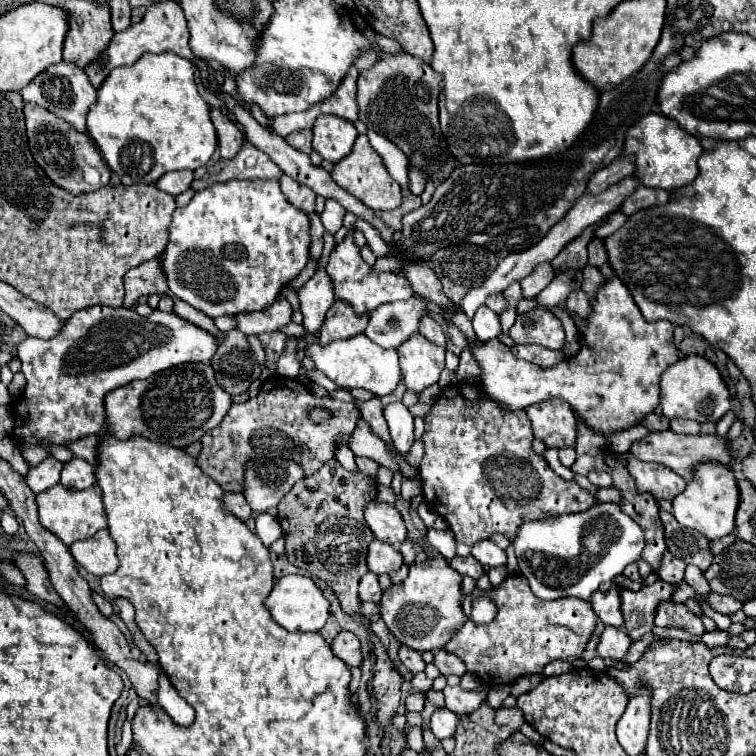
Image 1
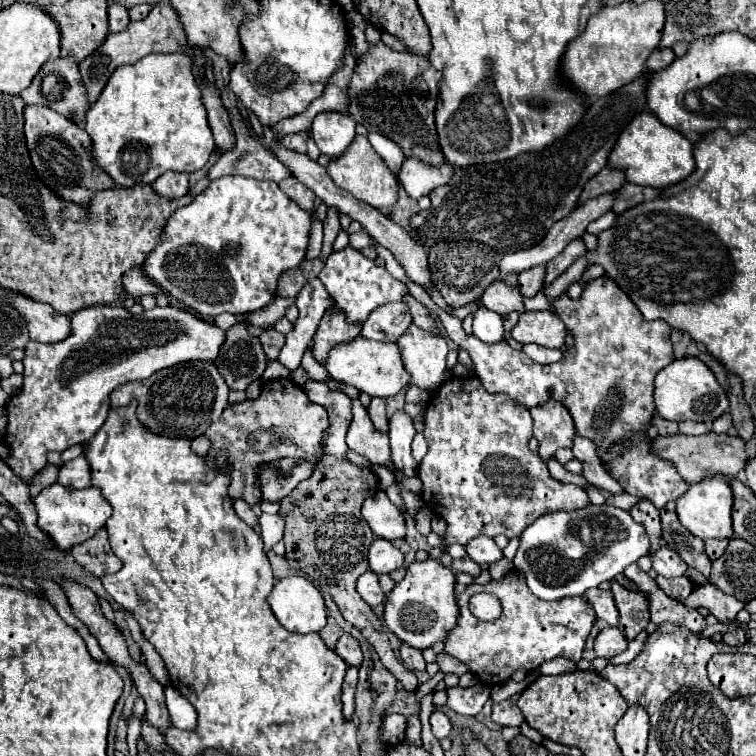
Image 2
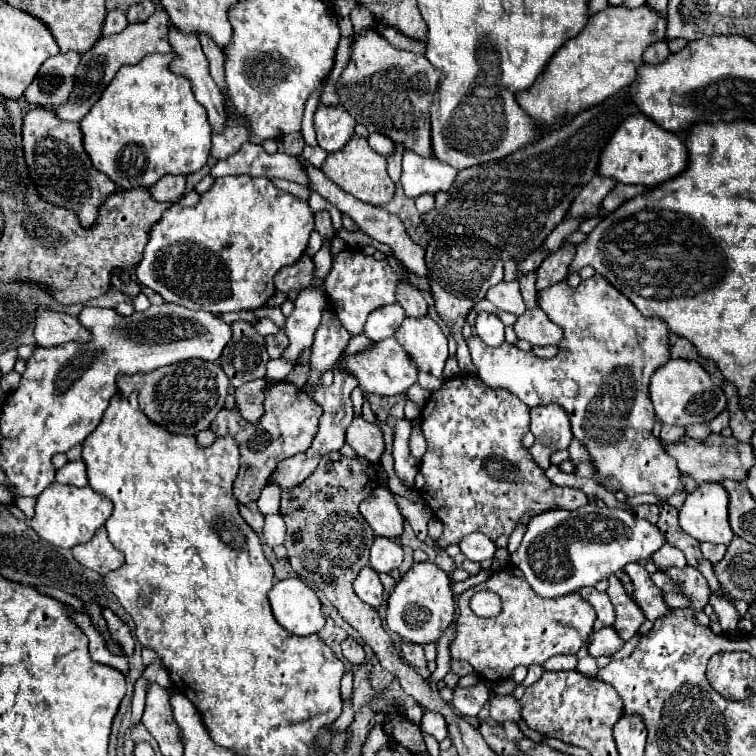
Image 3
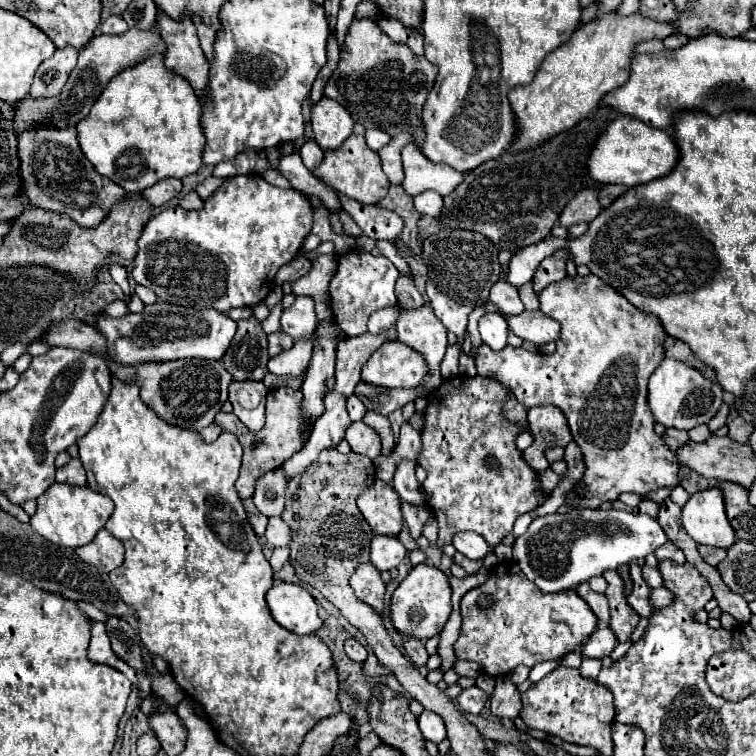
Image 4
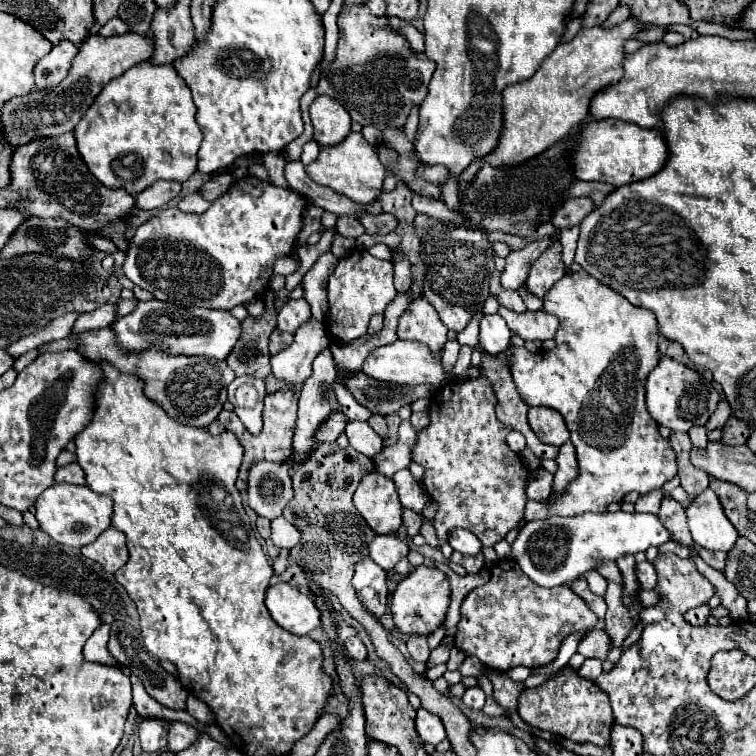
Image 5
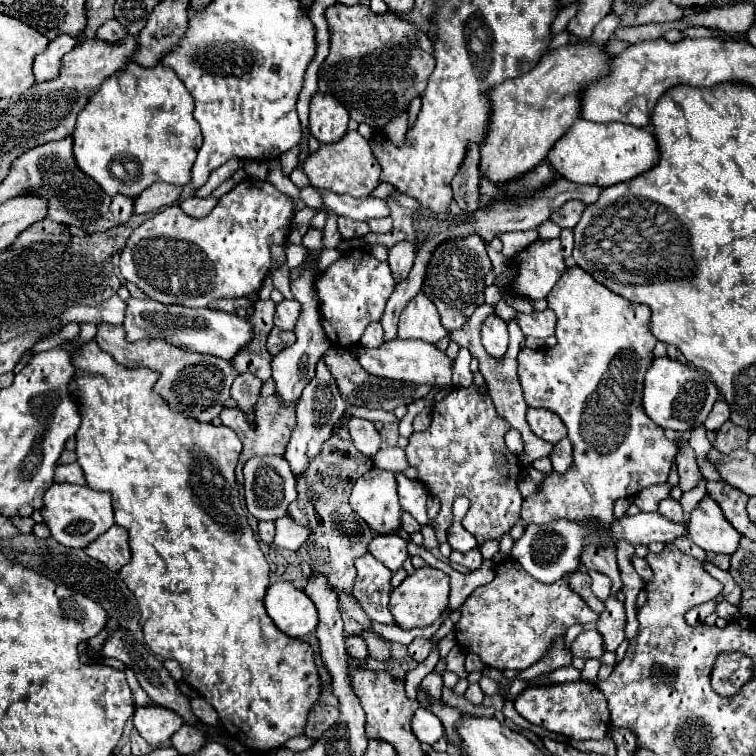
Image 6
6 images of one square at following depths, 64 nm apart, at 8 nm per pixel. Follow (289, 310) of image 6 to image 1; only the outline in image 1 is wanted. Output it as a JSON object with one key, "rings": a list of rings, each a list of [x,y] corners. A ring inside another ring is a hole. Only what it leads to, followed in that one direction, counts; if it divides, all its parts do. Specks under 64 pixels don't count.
{"rings":[[[324,268],[316,270],[316,274],[298,290],[298,298],[304,330],[308,334],[320,330],[328,308],[334,304],[334,290],[330,288],[330,278]],[[292,336],[288,338],[286,342],[286,348],[276,364],[276,370],[280,372],[280,376],[286,376],[286,378],[296,378],[298,372],[300,372],[300,362],[298,362],[298,338]]]}

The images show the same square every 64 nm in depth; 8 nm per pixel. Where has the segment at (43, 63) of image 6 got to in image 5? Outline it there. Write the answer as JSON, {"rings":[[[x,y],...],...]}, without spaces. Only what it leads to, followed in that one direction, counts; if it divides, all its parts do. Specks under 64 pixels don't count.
{"rings":[[[62,40],[62,44],[56,44],[50,54],[46,54],[34,68],[36,88],[48,88],[60,84],[72,64],[72,58],[78,54],[78,48],[70,44],[70,40]]]}

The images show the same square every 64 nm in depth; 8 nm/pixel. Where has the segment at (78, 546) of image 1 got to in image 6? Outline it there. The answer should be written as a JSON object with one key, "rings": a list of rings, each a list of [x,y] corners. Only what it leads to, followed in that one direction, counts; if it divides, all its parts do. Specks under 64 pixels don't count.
{"rings":[[[112,526],[108,532],[104,532],[98,540],[94,540],[86,554],[102,564],[106,564],[110,570],[118,572],[126,562],[130,562],[130,546],[128,546],[128,532],[120,526]]]}

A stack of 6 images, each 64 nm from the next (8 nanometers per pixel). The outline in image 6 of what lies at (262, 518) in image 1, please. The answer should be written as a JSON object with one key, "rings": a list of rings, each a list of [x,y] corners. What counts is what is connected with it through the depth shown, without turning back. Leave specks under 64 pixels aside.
{"rings":[[[284,516],[276,522],[276,538],[274,544],[280,548],[288,550],[298,550],[308,538],[310,538],[310,528],[304,528],[302,524],[296,524],[290,520],[290,516]]]}

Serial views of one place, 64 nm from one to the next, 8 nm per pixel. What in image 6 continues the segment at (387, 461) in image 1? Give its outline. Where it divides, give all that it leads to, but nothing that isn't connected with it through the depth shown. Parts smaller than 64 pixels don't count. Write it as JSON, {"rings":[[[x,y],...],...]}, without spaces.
{"rings":[[[352,416],[348,420],[348,424],[350,424],[350,436],[352,436],[356,448],[360,448],[360,452],[364,452],[368,458],[372,458],[380,450],[380,434],[374,428],[374,422]]]}

